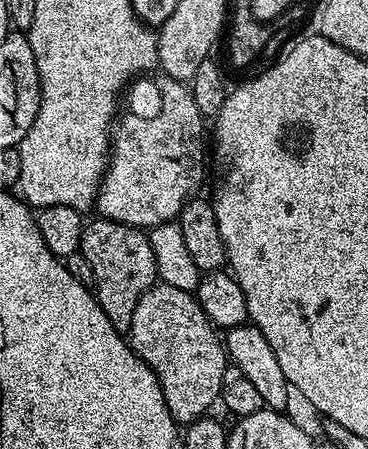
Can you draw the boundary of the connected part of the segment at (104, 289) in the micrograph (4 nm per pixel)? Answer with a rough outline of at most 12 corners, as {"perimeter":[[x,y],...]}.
{"perimeter":[[88,219],[79,251],[118,332],[157,280],[151,238]]}

